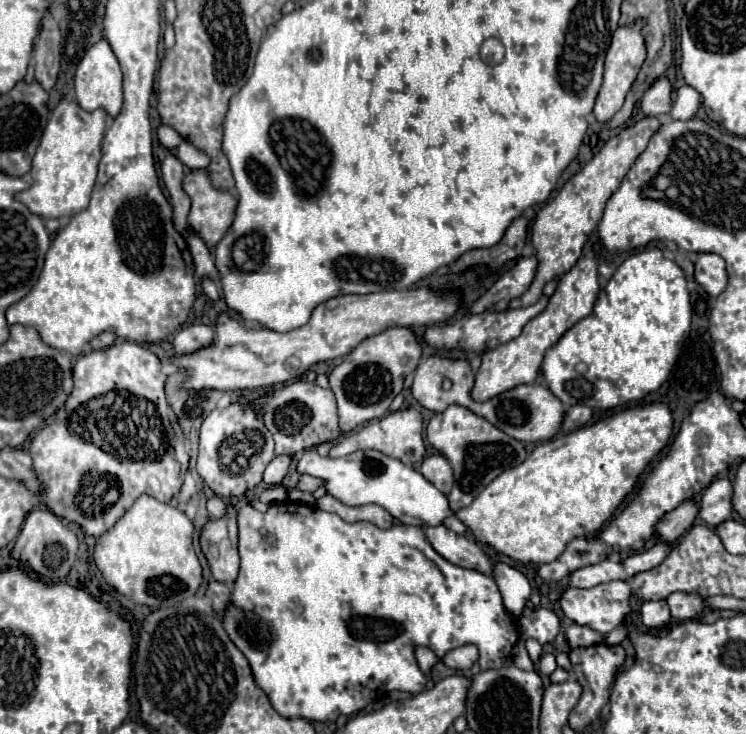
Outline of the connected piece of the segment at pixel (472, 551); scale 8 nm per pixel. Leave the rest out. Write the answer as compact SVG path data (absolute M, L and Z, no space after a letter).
M444 524L440 526L428 526L424 530L426 540L432 544L432 548L444 556L448 562L462 566L462 568L474 568L480 572L490 574L492 572L492 564L488 560L488 556L480 550L480 546L476 542L470 540L470 536L462 536L456 534L452 530L448 530Z

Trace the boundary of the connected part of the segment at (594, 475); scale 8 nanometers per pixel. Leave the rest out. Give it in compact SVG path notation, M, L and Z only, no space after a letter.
M652 402L646 406L620 410L580 430L556 436L556 440L536 444L530 456L520 466L504 470L476 496L470 506L458 510L456 516L476 536L478 542L490 544L496 552L504 556L510 556L522 564L552 562L564 552L570 540L588 538L600 532L604 522L610 520L622 500L636 488L636 482L644 474L646 466L668 444L672 430L674 418L666 402Z

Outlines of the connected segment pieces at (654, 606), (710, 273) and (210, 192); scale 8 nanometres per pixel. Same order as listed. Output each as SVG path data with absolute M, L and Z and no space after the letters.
M664 600L644 602L640 614L642 614L642 624L646 628L660 628L660 626L668 624L668 620L670 620L670 610Z
M702 252L696 260L696 282L710 294L718 296L726 288L726 262L718 254Z
M192 170L182 180L184 192L190 196L192 206L188 214L188 226L206 242L210 252L214 244L224 238L236 212L236 198L230 192L216 190L206 170Z

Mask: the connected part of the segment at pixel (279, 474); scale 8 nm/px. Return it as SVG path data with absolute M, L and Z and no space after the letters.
M276 456L264 470L264 482L268 486L280 484L288 472L288 466L290 466L290 456Z

